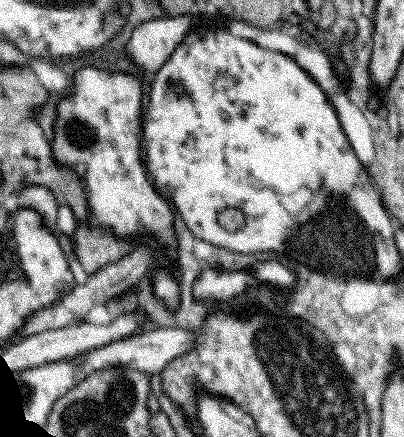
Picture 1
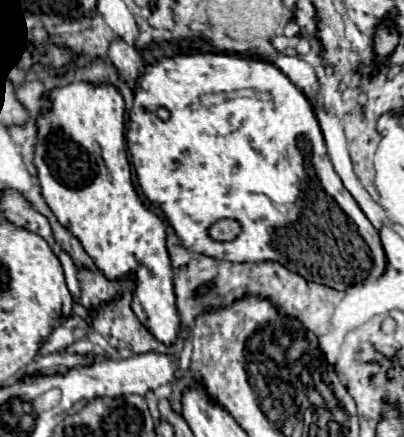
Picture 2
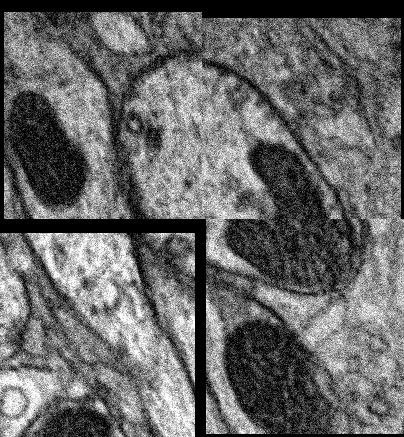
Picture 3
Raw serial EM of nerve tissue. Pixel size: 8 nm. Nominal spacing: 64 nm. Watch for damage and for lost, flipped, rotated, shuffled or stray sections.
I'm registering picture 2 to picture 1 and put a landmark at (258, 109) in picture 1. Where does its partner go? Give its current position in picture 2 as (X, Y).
(249, 124)

